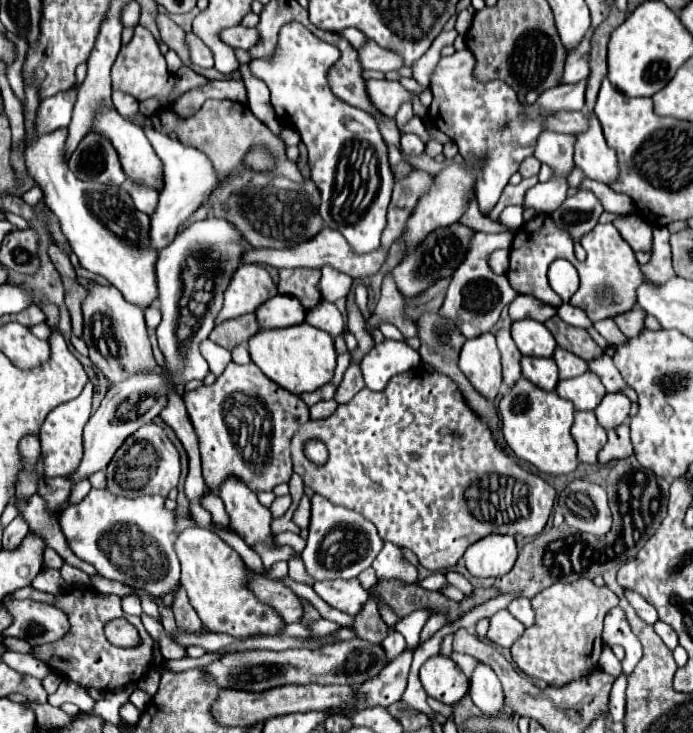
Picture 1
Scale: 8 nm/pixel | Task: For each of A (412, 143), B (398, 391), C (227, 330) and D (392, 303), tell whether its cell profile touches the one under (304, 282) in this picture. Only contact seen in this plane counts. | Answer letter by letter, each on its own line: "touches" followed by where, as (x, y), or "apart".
A: apart
B: apart
C: apart
D: apart

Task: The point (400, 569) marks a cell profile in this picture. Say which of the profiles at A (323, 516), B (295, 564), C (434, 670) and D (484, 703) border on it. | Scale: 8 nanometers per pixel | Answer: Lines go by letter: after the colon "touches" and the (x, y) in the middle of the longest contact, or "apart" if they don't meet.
A: touches (377, 554)
B: apart
C: apart
D: apart

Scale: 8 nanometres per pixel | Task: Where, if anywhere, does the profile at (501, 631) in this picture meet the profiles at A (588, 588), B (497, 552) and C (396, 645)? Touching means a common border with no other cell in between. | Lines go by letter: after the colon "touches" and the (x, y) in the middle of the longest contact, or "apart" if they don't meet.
A: touches (516, 639)
B: apart
C: apart

